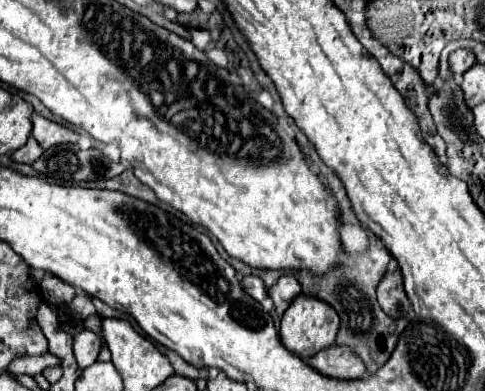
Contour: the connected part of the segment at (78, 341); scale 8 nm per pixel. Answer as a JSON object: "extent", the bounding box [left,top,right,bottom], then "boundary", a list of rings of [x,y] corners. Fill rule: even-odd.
{"extent":[73,329,101,369],"boundary":[[[87,329],[79,331],[73,337],[73,355],[79,369],[87,369],[89,365],[93,365],[99,355],[99,349],[101,349],[101,339]]]}

